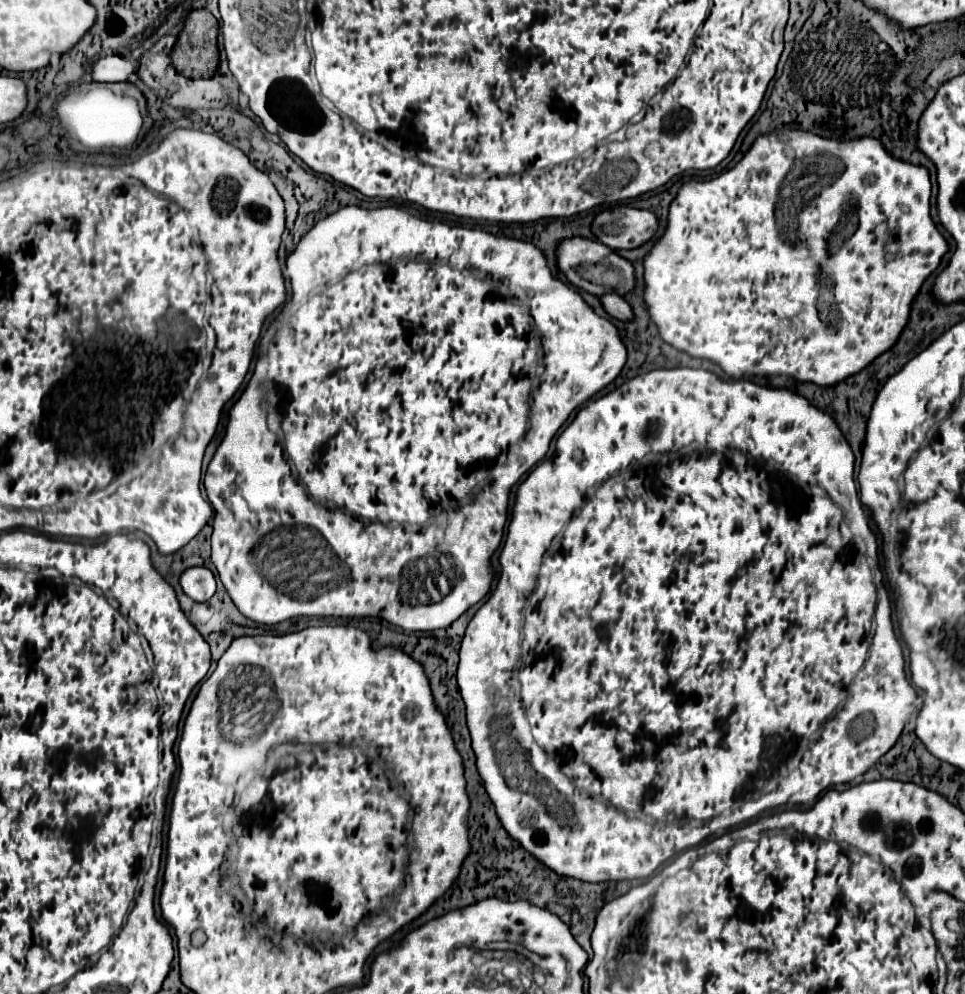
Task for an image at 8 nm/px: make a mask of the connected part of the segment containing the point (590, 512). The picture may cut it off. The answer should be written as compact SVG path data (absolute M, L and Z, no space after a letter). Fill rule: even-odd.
M670 368L670 370L652 370L646 374L640 374L628 382L624 382L620 388L590 400L584 404L576 418L570 422L570 426L558 436L556 440L556 454L548 462L540 462L528 478L522 482L516 494L516 504L512 508L512 520L508 526L508 538L504 542L504 548L498 556L498 562L502 570L506 570L506 578L514 582L514 586L522 586L522 614L490 614L490 602L486 602L476 616L470 620L462 648L460 648L460 664L458 664L458 686L464 698L466 706L466 722L472 736L472 750L476 754L476 766L480 772L480 778L484 780L486 792L496 808L496 814L504 826L504 830L510 834L514 842L518 842L528 854L532 854L538 862L542 862L546 868L554 870L558 876L582 880L582 882L620 882L620 880L640 880L652 876L666 860L672 856L698 846L706 838L746 824L762 812L772 808L792 808L792 806L808 806L816 802L816 798L832 784L848 784L856 776L870 770L900 738L908 718L922 706L924 698L916 692L916 688L906 680L904 672L904 654L902 646L894 634L891 618L891 602L889 590L883 581L883 573L879 565L879 548L877 534L872 528L870 512L862 506L856 484L854 484L854 454L852 448L836 424L836 420L826 414L824 410L810 404L804 396L800 396L794 390L788 388L768 388L762 384L756 384L748 378L738 380L722 380L710 370L702 368ZM516 740L520 746L518 758L508 760L508 742ZM738 798L754 798L748 800L740 810L734 810L728 816L722 816L722 812L730 810Z

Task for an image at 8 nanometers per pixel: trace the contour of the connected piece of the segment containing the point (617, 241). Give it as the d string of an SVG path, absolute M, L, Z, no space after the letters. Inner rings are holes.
M622 206L600 212L592 222L592 232L612 250L632 250L656 236L658 218L650 210Z

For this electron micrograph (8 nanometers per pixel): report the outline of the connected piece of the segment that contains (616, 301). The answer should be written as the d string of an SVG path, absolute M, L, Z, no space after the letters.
M606 294L606 296L600 296L602 300L602 306L606 308L606 312L618 320L624 320L624 322L630 322L634 320L634 312L630 308L630 304L622 298L622 296L616 296L616 294Z

